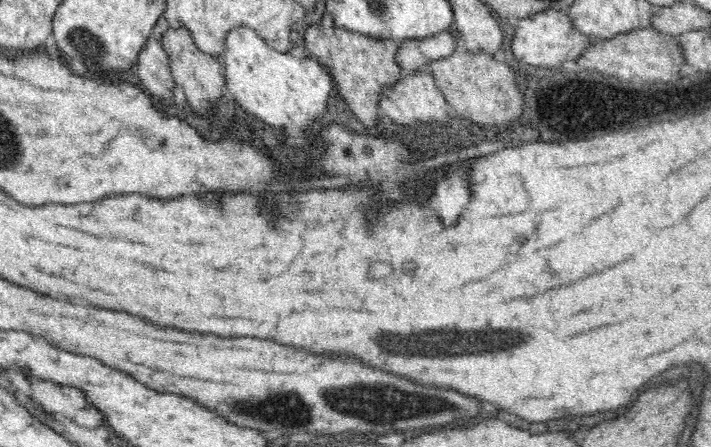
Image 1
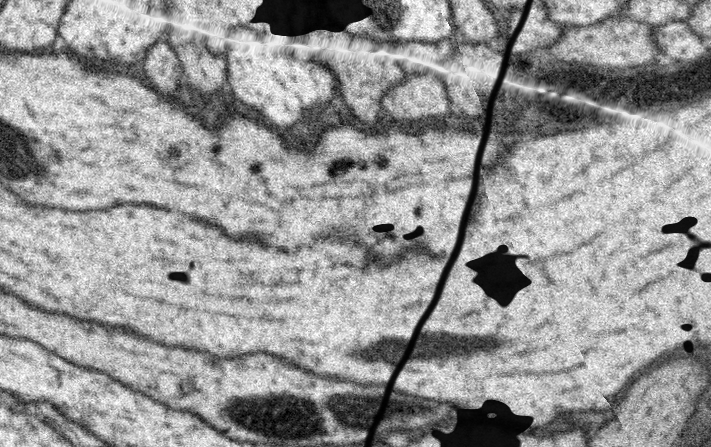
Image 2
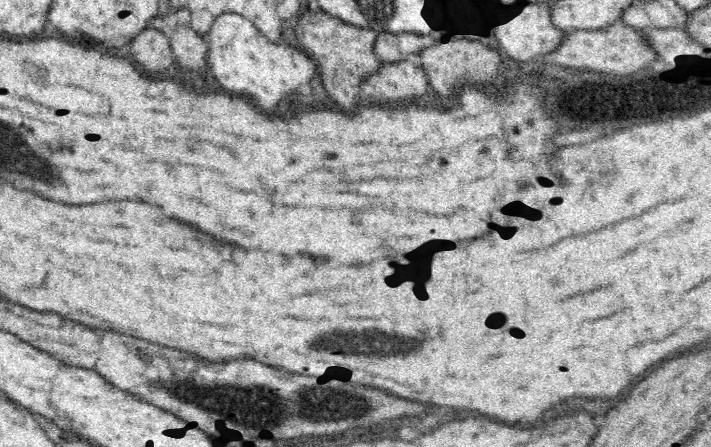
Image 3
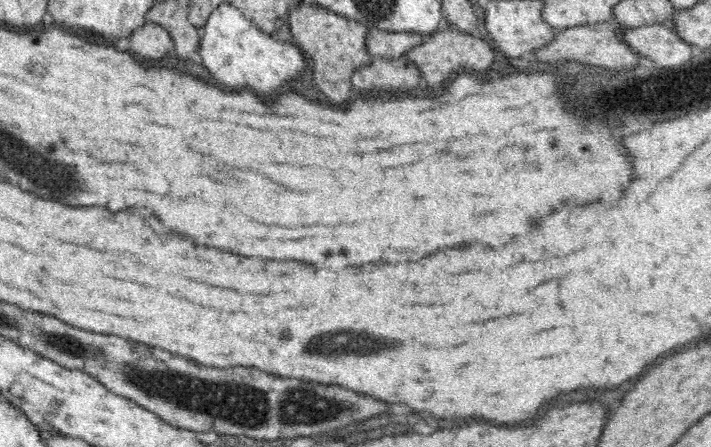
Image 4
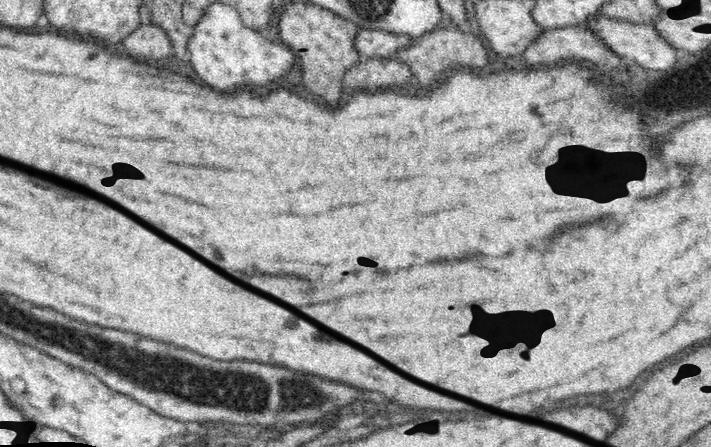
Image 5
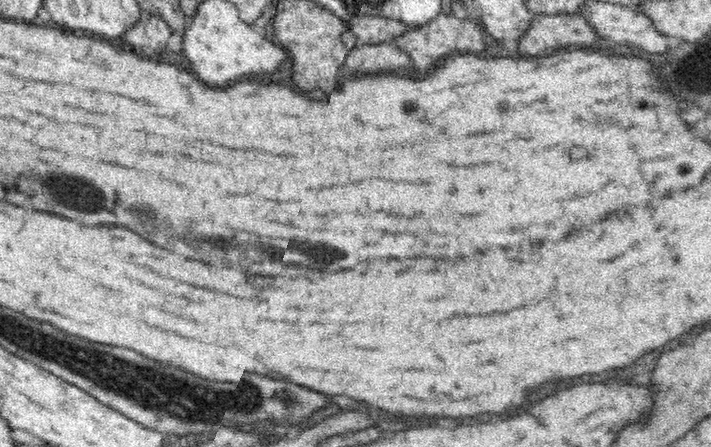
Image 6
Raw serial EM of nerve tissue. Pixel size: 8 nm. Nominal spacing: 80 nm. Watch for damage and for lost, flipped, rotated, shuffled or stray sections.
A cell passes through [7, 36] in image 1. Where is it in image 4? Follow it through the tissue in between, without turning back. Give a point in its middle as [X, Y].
[18, 1]

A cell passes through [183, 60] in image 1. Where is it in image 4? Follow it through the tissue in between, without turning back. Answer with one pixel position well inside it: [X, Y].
[173, 15]

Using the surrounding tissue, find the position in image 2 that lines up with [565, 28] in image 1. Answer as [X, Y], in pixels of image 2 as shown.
[551, 18]

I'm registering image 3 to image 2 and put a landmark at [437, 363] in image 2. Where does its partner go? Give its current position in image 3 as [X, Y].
[439, 360]

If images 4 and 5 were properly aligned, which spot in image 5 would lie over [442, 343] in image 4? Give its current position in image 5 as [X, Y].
[439, 350]

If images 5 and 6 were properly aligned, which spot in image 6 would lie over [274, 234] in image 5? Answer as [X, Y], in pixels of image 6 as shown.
[275, 232]

